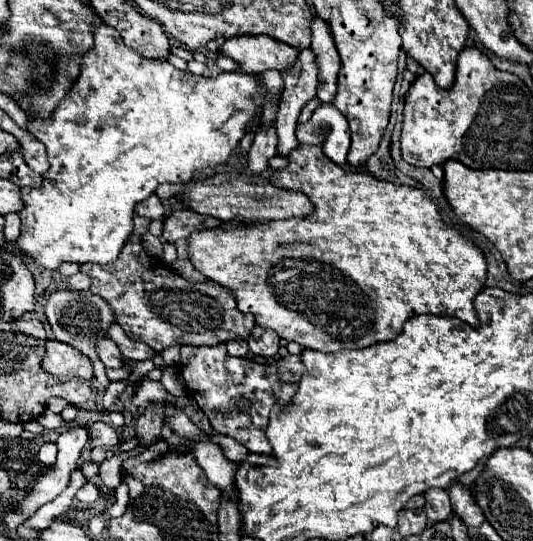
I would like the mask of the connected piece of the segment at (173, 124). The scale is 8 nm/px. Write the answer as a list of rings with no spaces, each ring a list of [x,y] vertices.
[[[96,24],[96,28],[94,28],[94,46],[86,54],[86,58],[82,62],[80,78],[72,86],[72,90],[60,100],[58,108],[54,110],[54,114],[50,118],[28,122],[28,132],[34,134],[48,150],[50,170],[42,176],[44,180],[42,180],[40,188],[22,188],[20,190],[20,196],[22,196],[22,202],[24,202],[24,208],[20,210],[22,232],[20,232],[18,240],[16,240],[20,252],[32,256],[40,266],[50,268],[50,270],[58,268],[62,262],[78,262],[78,264],[84,264],[84,262],[112,264],[112,262],[116,262],[120,250],[124,248],[124,244],[132,236],[132,230],[134,230],[132,218],[134,218],[136,204],[140,204],[146,198],[150,198],[160,184],[166,184],[166,182],[190,182],[202,170],[226,164],[230,154],[236,150],[240,140],[250,130],[252,122],[260,114],[260,110],[266,104],[266,100],[268,100],[268,92],[266,92],[266,88],[264,88],[262,80],[260,80],[260,74],[246,74],[246,72],[236,70],[236,72],[222,72],[216,78],[196,76],[192,72],[184,72],[184,70],[174,68],[166,60],[144,58],[142,54],[138,54],[136,50],[132,50],[130,46],[124,44],[124,40],[122,40],[122,36],[120,36],[120,32],[116,28],[112,28],[108,24]]]

